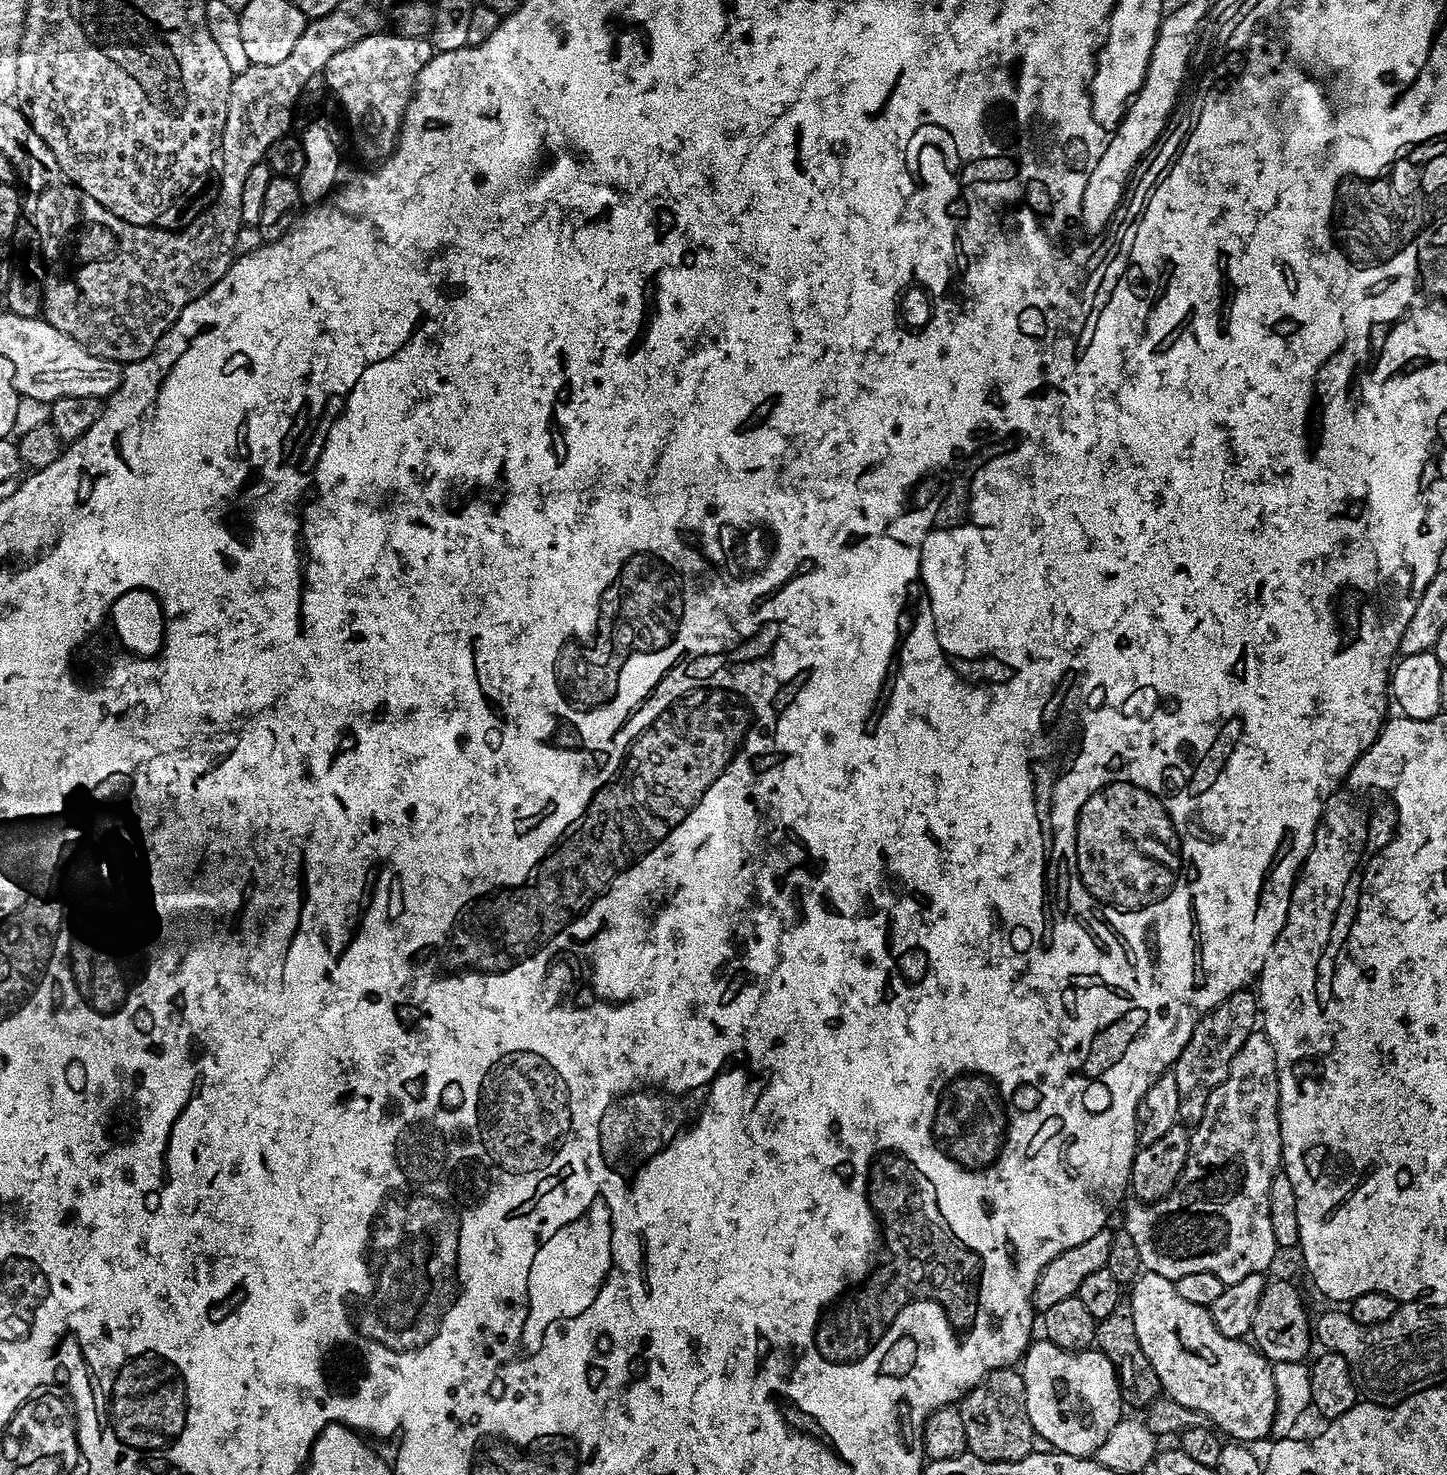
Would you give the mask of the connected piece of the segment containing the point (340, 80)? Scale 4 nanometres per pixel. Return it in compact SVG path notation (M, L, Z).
M381 30L354 42L354 46L346 46L346 50L338 50L326 62L322 73L325 89L340 99L351 143L356 143L357 150L366 159L382 161L396 148L416 79L433 55L431 39L406 38L392 30Z

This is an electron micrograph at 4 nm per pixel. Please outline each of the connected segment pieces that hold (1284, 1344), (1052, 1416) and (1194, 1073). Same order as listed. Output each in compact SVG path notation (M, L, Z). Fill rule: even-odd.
M1269 1279L1265 1283L1262 1296L1258 1298L1258 1310L1254 1310L1254 1322L1252 1323L1250 1340L1256 1349L1273 1365L1282 1362L1298 1363L1309 1359L1308 1351L1311 1350L1312 1344L1314 1348L1314 1324L1310 1316L1308 1320L1308 1312L1304 1309L1300 1294L1290 1281Z
M1036 1338L1028 1345L1022 1357L1022 1375L1026 1386L1026 1410L1030 1414L1032 1431L1037 1437L1045 1440L1049 1449L1065 1452L1071 1456L1095 1457L1098 1446L1110 1438L1110 1430L1122 1419L1122 1397L1120 1384L1116 1380L1116 1371L1099 1350L1077 1350L1067 1352L1057 1344L1046 1339Z
M1252 990L1230 994L1230 998L1214 1006L1196 1023L1190 1042L1186 1042L1171 1069L1174 1082L1178 1082L1178 1114L1185 1125L1194 1126L1202 1118L1206 1098L1210 1098L1210 1094L1214 1094L1216 1087L1226 1078L1234 1054L1242 1050L1242 1042L1246 1042L1257 1024L1258 996Z

